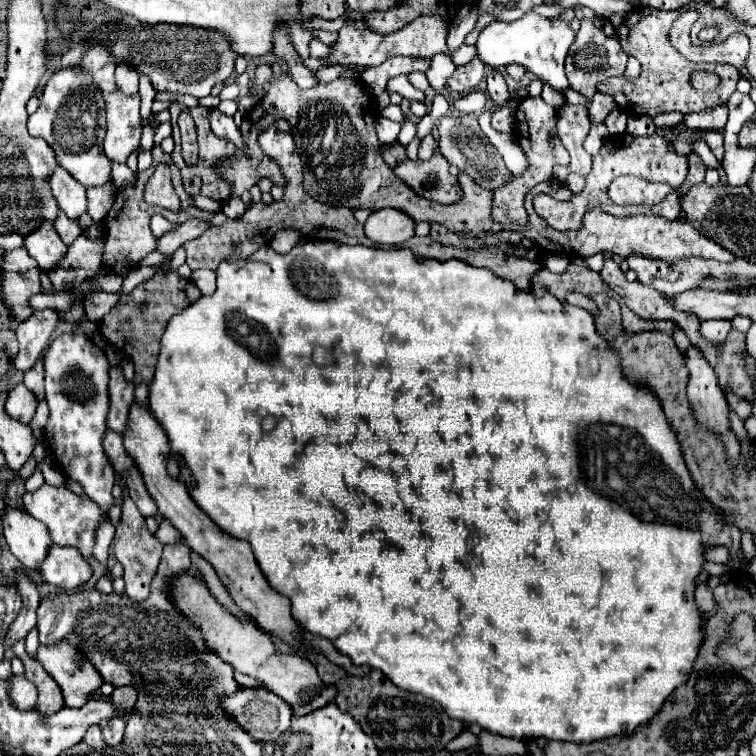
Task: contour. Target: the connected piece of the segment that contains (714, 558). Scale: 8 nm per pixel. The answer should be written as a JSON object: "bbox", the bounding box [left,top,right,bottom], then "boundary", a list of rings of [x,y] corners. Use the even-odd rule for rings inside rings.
{"bbox":[704,546,730,564],"boundary":[[[710,546],[706,552],[704,552],[706,556],[704,556],[704,560],[706,562],[722,562],[722,564],[726,564],[728,560],[730,560],[730,552],[728,552],[728,548],[726,546]]]}

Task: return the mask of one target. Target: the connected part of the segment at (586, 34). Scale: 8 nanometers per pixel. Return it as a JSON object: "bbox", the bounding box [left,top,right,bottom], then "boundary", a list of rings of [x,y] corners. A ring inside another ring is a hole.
{"bbox":[566,18,626,100],"boundary":[[[584,18],[580,24],[580,30],[576,32],[576,38],[568,50],[566,56],[566,76],[570,78],[570,86],[592,100],[596,94],[596,84],[610,76],[622,76],[626,70],[626,52],[620,48],[618,36],[614,26],[608,18]]]}

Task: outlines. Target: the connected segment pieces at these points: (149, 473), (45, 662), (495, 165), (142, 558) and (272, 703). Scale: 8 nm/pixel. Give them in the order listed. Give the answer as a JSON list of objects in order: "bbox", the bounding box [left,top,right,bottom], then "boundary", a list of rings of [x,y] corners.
[{"bbox":[122,402,302,648],"boundary":[[[134,402],[130,406],[128,426],[126,426],[126,432],[122,434],[122,438],[124,438],[124,448],[126,448],[128,456],[136,462],[136,466],[144,478],[148,494],[152,496],[152,500],[158,506],[160,516],[170,520],[170,524],[182,534],[184,542],[214,566],[222,584],[228,588],[230,596],[234,596],[234,602],[244,612],[254,616],[256,624],[262,630],[268,630],[274,636],[278,636],[280,640],[290,642],[290,646],[300,648],[302,644],[300,644],[300,636],[298,636],[298,624],[290,616],[290,600],[270,588],[270,584],[266,582],[262,570],[258,568],[258,564],[252,556],[250,544],[224,534],[206,514],[200,512],[200,508],[194,504],[194,500],[190,500],[186,486],[180,480],[172,480],[168,476],[168,472],[166,472],[168,440],[166,440],[162,426],[154,420],[154,416],[150,414],[150,410],[144,404]]]},{"bbox":[36,642,102,708],"boundary":[[[66,642],[54,648],[40,646],[36,660],[58,682],[64,694],[64,704],[70,708],[82,708],[88,702],[88,694],[102,684],[98,670],[92,664],[86,664],[86,660],[82,660],[82,656],[78,656]]]},{"bbox":[438,116,510,190],"boundary":[[[446,116],[440,120],[438,124],[438,150],[440,154],[454,166],[458,166],[460,172],[466,172],[468,176],[472,176],[476,180],[476,184],[480,184],[486,190],[494,190],[500,188],[502,184],[506,184],[506,180],[510,180],[510,172],[504,166],[502,156],[498,154],[498,150],[488,142],[488,138],[482,134],[478,120],[474,116]]]},{"bbox":[114,498,162,600],"boundary":[[[124,498],[122,502],[122,516],[120,516],[120,524],[116,526],[116,538],[114,538],[114,554],[118,562],[122,562],[124,566],[122,578],[126,582],[126,594],[132,600],[146,600],[150,592],[150,580],[162,556],[162,544],[146,530],[144,516],[138,512],[136,504],[130,498]]]},{"bbox":[222,688,292,742],"boundary":[[[240,688],[236,694],[226,696],[222,704],[258,742],[274,740],[290,728],[292,708],[264,688]]]}]

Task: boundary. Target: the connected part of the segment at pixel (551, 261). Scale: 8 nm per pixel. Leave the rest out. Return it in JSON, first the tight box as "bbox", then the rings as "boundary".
{"bbox":[544,254,570,272],"boundary":[[[550,254],[550,256],[546,258],[546,262],[544,262],[544,266],[546,266],[548,270],[552,270],[552,272],[564,272],[568,264],[570,264],[568,258],[562,256],[562,254]]]}

